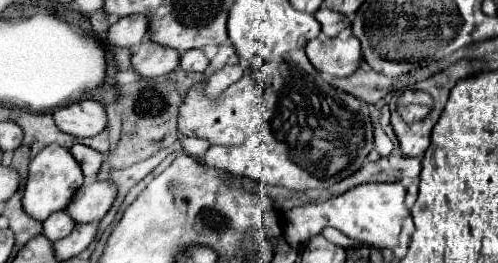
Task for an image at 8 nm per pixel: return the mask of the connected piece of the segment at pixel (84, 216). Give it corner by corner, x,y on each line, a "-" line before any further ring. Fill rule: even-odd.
109,181
85,183
71,199
67,213
75,223
101,221
115,201
117,189

